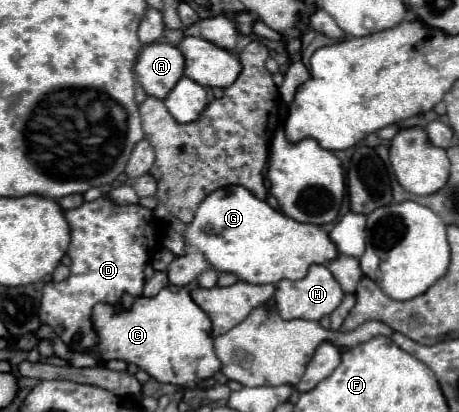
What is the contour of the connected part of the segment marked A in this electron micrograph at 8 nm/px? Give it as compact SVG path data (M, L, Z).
M151 43L141 49L133 71L137 73L137 81L147 95L165 99L183 77L183 55L173 45Z

